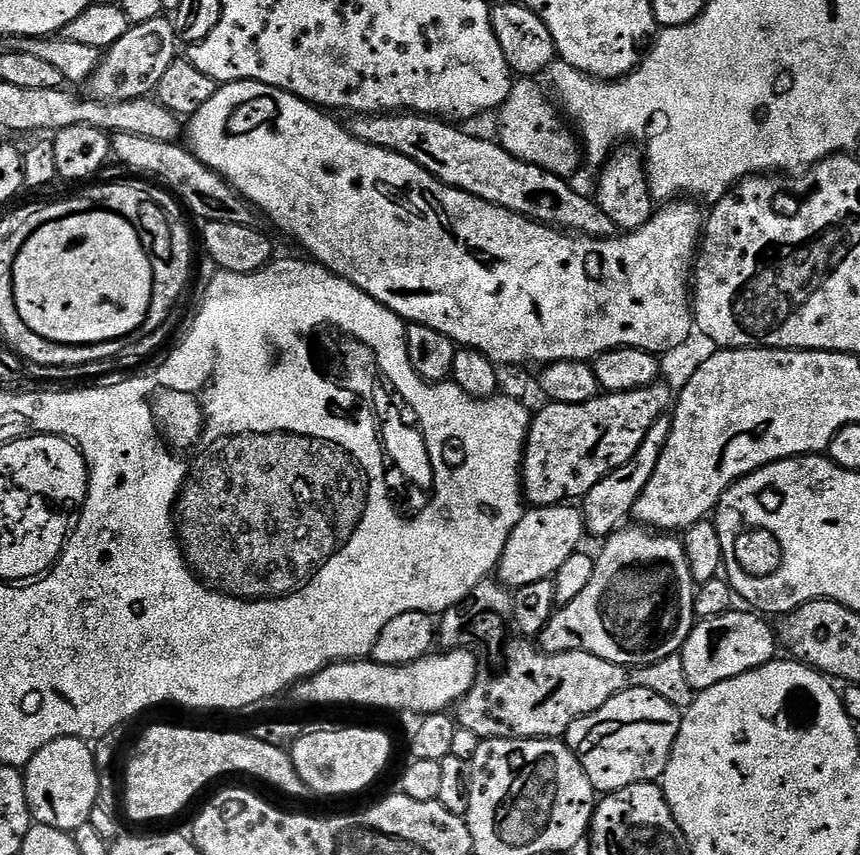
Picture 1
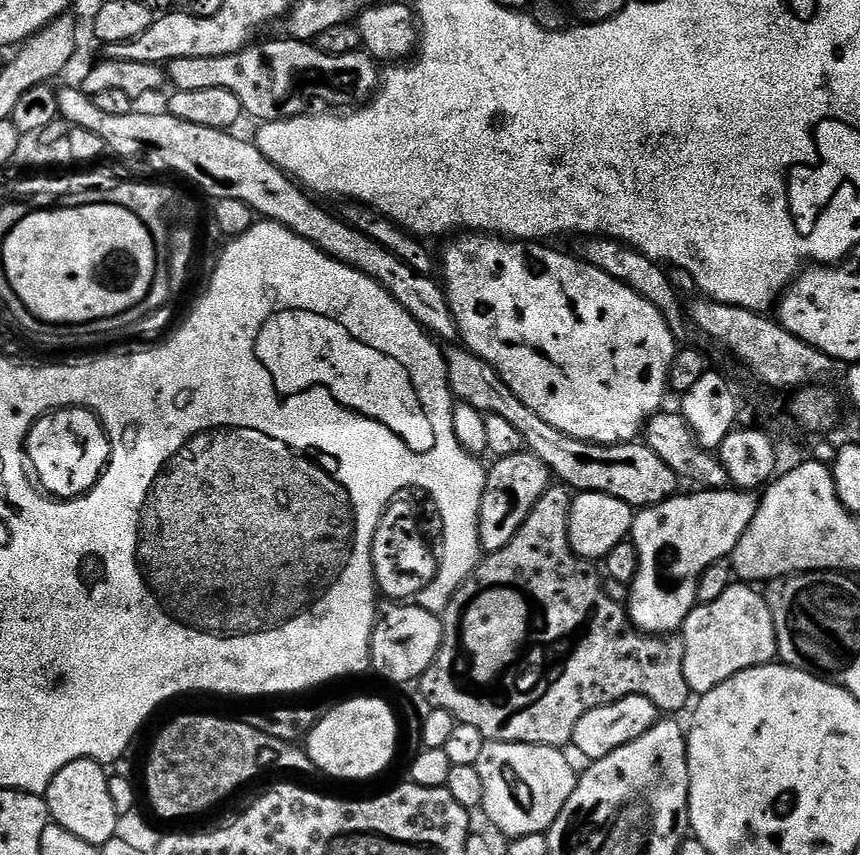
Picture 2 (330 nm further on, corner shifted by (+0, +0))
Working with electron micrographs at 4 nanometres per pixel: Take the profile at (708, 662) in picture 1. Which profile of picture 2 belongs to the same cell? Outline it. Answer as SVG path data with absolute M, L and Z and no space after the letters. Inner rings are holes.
M734 582L728 587L726 594L721 594L718 598L714 598L714 602L710 602L709 604L697 604L696 607L692 609L691 614L686 618L686 622L682 629L682 639L684 642L684 673L686 674L686 682L690 686L690 690L693 694L703 694L710 690L714 690L714 686L718 686L722 682L734 678L734 674L738 674L742 670L750 670L751 668L762 666L763 664L771 664L777 659L775 615L770 610L767 599L765 599L761 593L759 596L759 594L752 588L755 587L749 586L744 582Z

